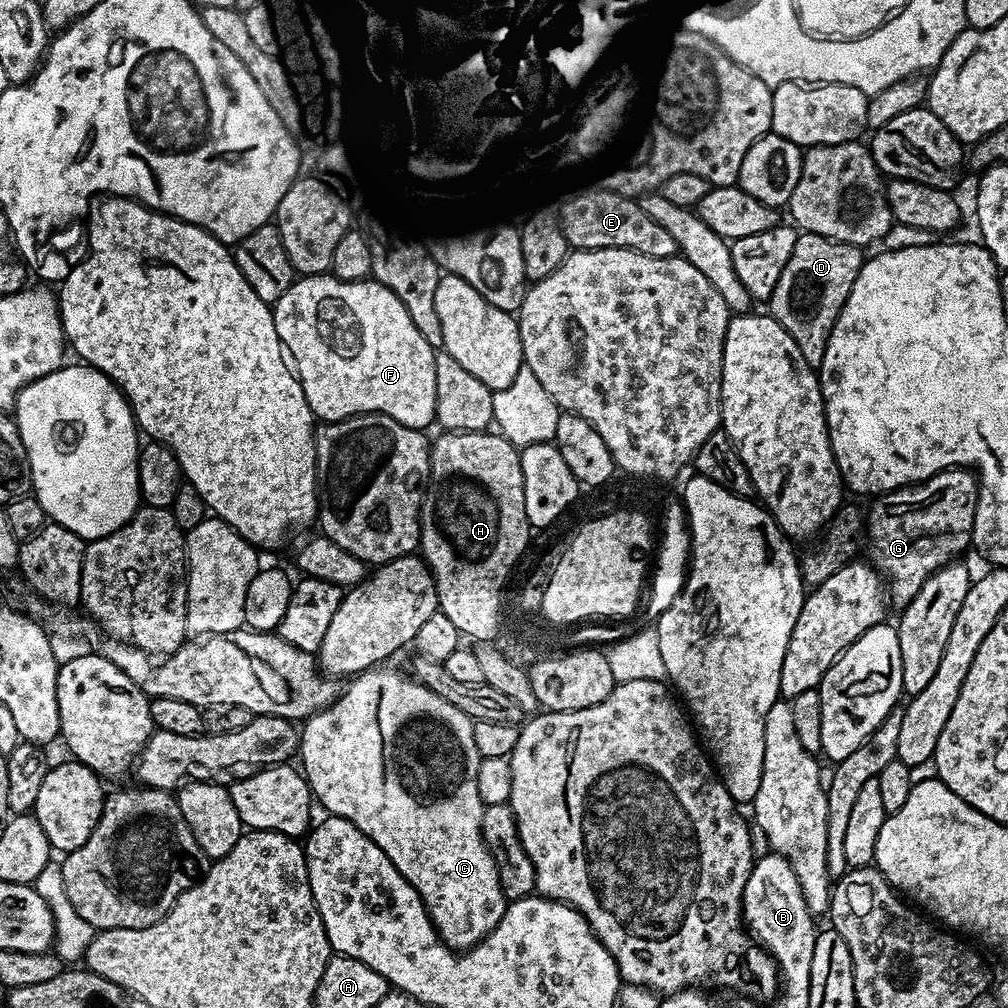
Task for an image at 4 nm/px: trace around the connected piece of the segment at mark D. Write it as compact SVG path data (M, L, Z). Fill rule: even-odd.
M813 232L797 235L794 254L778 280L770 301L770 314L783 326L786 334L794 338L802 358L811 368L819 369L826 354L828 339L834 322L844 308L846 298L862 270L866 256L854 244L840 244Z

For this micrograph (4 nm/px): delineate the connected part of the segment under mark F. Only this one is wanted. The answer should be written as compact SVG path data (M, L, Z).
M331 274L323 276L301 275L299 278L293 279L286 294L282 294L282 298L278 298L278 302L272 308L272 317L274 318L274 326L278 330L280 343L283 344L285 353L290 357L291 367L295 371L296 378L306 394L306 402L317 421L345 420L351 416L365 416L368 412L381 412L384 416L394 418L394 422L402 422L402 426L421 430L427 429L427 424L431 425L435 421L436 375L434 374L434 362L436 361L436 352L430 346L430 342L426 342L426 338L422 338L418 326L414 326L414 322L410 322L410 313L406 310L406 306L402 306L398 294L394 294L386 286L382 286L375 278L348 283Z

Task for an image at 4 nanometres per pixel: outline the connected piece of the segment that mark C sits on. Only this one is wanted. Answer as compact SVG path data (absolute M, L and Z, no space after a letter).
M377 666L369 671L361 672L349 683L352 685L345 692L343 689L343 692L328 707L315 712L303 721L298 760L301 760L299 763L302 765L304 777L308 780L308 786L312 789L315 803L319 807L321 804L325 808L323 810L325 813L341 816L354 822L354 826L358 826L358 830L362 830L366 838L374 841L382 850L382 854L386 854L386 858L394 862L402 878L406 878L406 882L410 882L410 886L418 890L422 902L428 907L428 916L446 947L453 950L467 950L474 947L480 940L487 938L496 929L498 922L502 922L510 903L502 890L500 865L496 863L482 838L482 816L486 805L482 802L482 794L478 794L478 770L482 757L478 754L478 746L474 744L473 721L466 714L462 714L458 706L450 706L446 698L438 698L438 694L422 686L419 680L415 678L407 680L402 673L388 667L392 666Z

